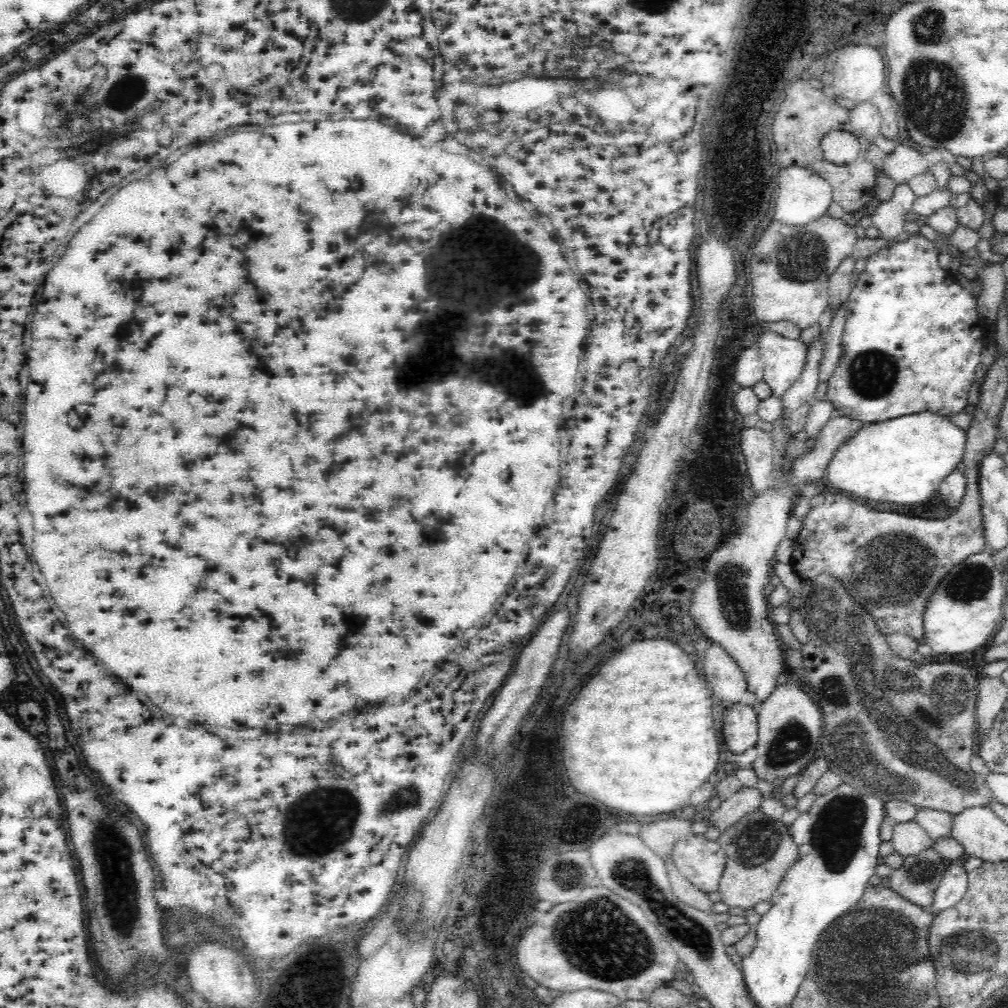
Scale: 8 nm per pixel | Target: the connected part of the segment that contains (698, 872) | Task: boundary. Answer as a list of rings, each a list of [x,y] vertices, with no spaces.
[[[691,833],[674,845],[671,857],[695,888],[704,893],[718,891],[726,866],[726,853],[716,840]]]

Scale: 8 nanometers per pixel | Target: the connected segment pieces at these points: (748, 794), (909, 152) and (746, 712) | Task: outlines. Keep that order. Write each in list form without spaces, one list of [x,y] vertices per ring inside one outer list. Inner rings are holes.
[[[742,787],[730,798],[722,801],[713,811],[706,823],[717,828],[720,832],[728,830],[738,824],[747,814],[755,813],[760,809],[761,794],[756,787]]]
[[[898,143],[898,146],[894,147],[894,151],[888,154],[884,160],[880,172],[893,180],[894,186],[896,186],[908,183],[911,178],[927,170],[926,160],[920,152]]]
[[[735,703],[723,710],[721,728],[726,748],[730,753],[741,754],[755,747],[758,736],[758,715],[752,706]]]

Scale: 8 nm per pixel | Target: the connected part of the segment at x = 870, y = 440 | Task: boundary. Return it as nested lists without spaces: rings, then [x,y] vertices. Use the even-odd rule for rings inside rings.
[[[922,411],[884,422],[867,423],[838,447],[824,474],[825,486],[846,490],[874,502],[926,502],[939,482],[963,459],[966,431],[948,417]]]

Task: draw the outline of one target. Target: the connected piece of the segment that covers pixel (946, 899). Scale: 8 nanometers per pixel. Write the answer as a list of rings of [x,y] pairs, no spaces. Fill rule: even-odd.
[[[962,858],[948,862],[940,885],[932,898],[932,904],[926,908],[932,916],[952,908],[967,892],[968,872],[962,865]]]

